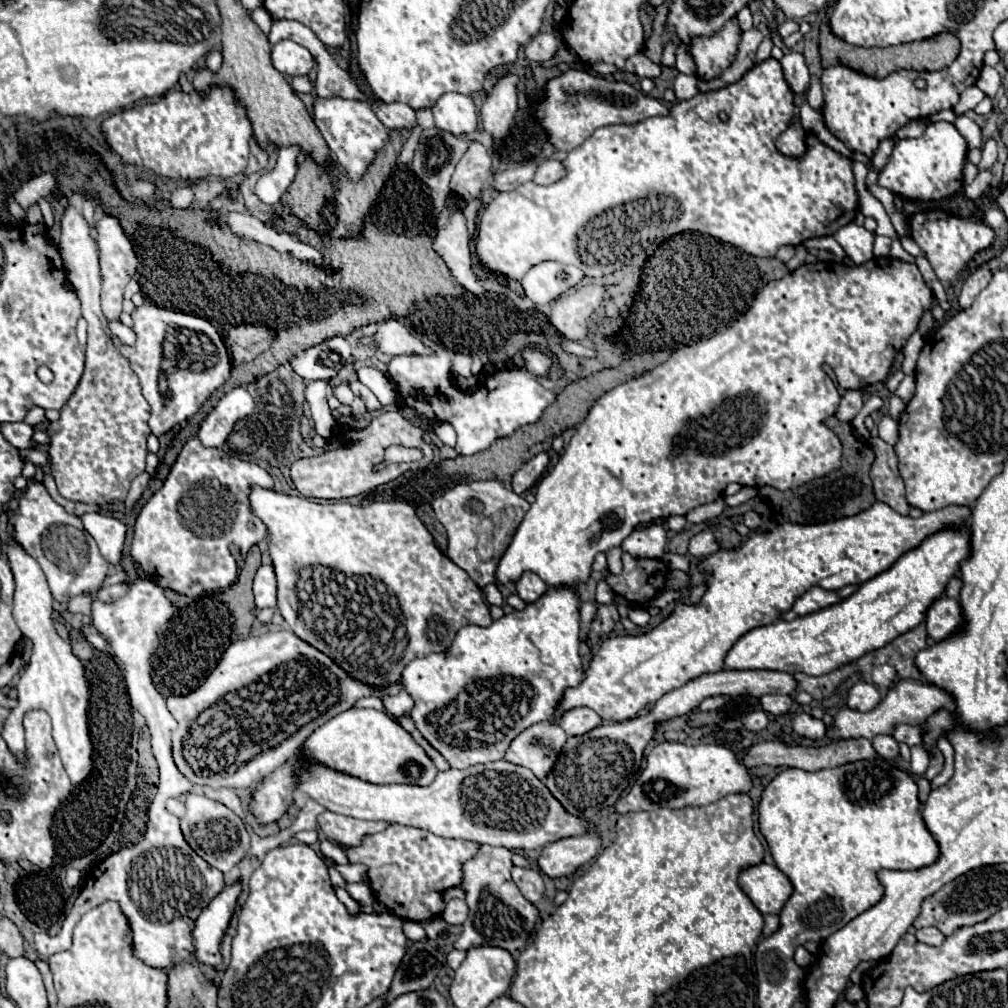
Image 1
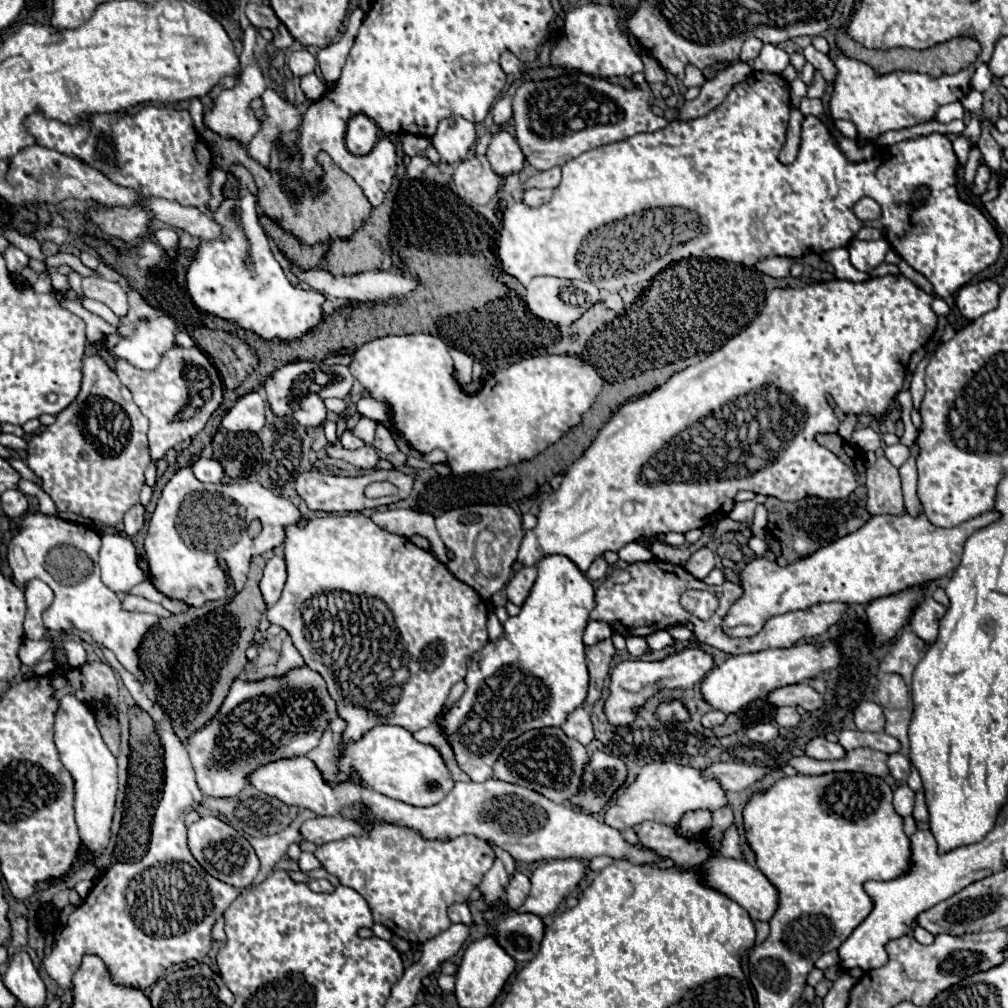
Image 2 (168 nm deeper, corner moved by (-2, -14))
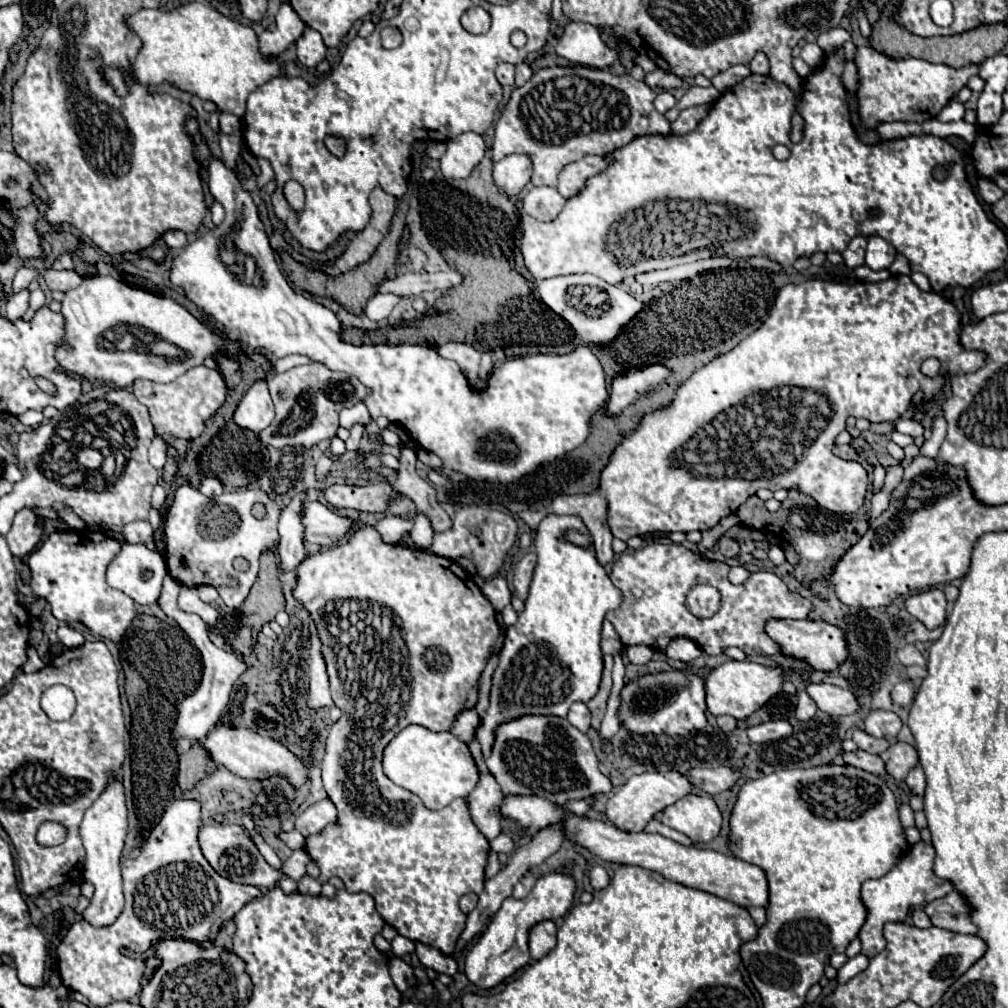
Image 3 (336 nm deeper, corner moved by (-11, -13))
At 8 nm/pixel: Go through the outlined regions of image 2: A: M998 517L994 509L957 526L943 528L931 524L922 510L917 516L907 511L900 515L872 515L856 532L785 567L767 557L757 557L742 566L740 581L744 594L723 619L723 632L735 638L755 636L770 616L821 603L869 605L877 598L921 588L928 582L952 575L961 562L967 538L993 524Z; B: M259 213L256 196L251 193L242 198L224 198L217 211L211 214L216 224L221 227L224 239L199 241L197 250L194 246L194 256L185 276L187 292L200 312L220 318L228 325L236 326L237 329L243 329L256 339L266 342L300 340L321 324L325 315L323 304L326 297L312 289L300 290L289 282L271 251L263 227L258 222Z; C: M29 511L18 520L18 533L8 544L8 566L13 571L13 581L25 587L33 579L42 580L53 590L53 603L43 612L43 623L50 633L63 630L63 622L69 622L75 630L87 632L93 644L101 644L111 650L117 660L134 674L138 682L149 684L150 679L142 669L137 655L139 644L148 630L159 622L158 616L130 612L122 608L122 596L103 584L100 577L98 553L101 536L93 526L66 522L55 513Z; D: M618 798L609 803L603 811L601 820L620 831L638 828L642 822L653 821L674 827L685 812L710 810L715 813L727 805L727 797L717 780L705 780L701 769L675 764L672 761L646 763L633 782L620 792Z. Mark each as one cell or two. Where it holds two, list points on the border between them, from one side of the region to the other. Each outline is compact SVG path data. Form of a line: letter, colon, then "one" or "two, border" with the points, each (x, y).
A: one
B: one
C: one
D: one

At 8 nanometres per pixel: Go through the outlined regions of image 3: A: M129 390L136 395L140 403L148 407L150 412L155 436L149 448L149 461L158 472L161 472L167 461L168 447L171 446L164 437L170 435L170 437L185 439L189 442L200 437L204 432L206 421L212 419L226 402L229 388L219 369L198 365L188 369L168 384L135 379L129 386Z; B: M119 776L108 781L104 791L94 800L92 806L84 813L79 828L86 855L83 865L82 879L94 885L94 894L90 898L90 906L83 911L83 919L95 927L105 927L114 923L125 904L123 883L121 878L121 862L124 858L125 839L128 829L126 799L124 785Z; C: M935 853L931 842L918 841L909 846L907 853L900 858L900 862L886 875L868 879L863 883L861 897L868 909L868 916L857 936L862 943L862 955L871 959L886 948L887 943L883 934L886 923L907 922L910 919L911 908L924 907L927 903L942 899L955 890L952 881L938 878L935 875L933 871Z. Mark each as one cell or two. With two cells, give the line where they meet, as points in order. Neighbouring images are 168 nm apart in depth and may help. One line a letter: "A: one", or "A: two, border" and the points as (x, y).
A: one
B: one
C: one

